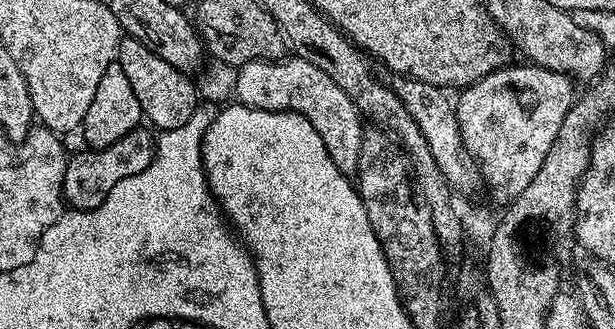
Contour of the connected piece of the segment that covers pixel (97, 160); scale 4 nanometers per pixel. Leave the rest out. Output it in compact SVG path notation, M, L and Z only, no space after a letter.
M141 125L135 131L126 133L122 141L114 141L114 145L83 149L75 155L69 154L64 178L64 202L73 211L93 211L106 201L110 189L118 185L126 177L134 177L134 173L142 173L142 169L150 166L156 158L157 136L147 126Z

